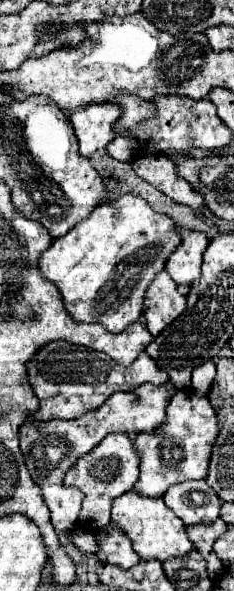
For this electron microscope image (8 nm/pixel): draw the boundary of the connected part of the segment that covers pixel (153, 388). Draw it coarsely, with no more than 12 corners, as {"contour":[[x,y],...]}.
{"contour":[[144,383],[76,419],[24,421],[20,451],[56,531],[84,499],[68,469],[110,433],[152,433],[172,393]]}

